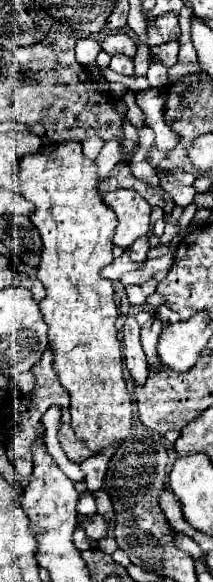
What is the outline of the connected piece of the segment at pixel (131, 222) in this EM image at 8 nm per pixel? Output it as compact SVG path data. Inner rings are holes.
M118 189L104 195L104 203L118 215L118 227L114 231L114 245L128 249L136 239L150 231L150 211L142 195L132 189Z

